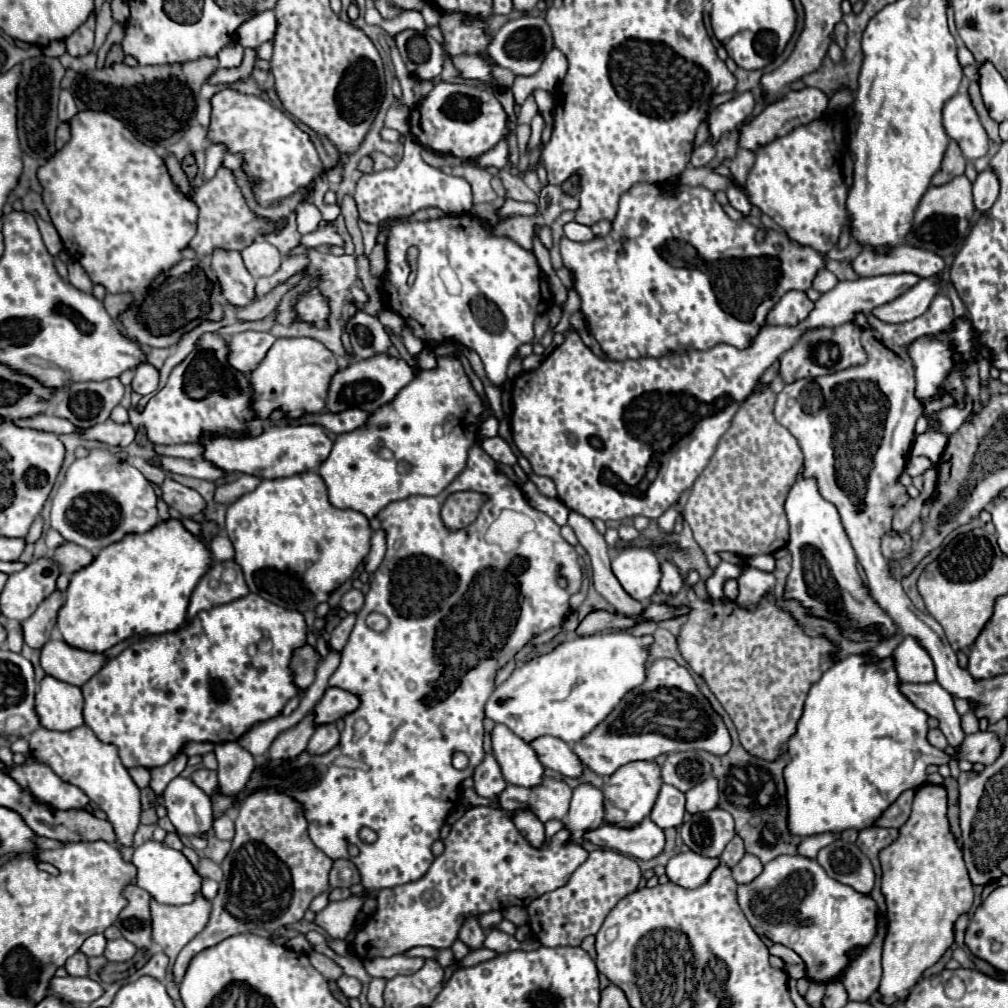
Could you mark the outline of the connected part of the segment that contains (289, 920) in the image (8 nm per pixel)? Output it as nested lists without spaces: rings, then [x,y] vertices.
[[[259,788],[253,790],[251,794],[247,794],[239,806],[239,816],[235,820],[235,838],[233,838],[233,846],[227,854],[227,858],[223,860],[221,868],[223,868],[223,880],[219,884],[219,894],[213,900],[213,910],[211,910],[211,918],[205,926],[203,932],[199,932],[177,956],[175,966],[173,966],[173,974],[175,974],[175,982],[181,982],[191,958],[195,954],[199,954],[205,948],[211,948],[219,942],[223,942],[229,936],[235,934],[245,934],[245,932],[255,932],[255,930],[267,930],[267,932],[275,932],[281,930],[285,926],[291,926],[295,922],[299,922],[305,914],[305,910],[309,908],[311,900],[315,896],[319,896],[321,892],[329,890],[329,882],[327,876],[331,872],[333,860],[323,854],[309,838],[307,832],[307,820],[305,820],[305,812],[303,806],[291,798],[285,792],[279,792],[275,788]]]

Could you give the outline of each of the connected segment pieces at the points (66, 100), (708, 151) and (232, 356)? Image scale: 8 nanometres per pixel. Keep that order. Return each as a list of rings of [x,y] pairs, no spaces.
[[[63,90],[61,98],[59,98],[59,120],[69,124],[75,114],[77,114],[77,106],[73,102],[73,96],[71,96],[69,90]]]
[[[705,142],[705,144],[701,144],[699,148],[693,150],[691,166],[693,168],[703,168],[703,166],[707,166],[713,160],[713,156],[715,156],[715,148],[711,146],[711,142]]]
[[[241,332],[227,338],[227,364],[241,374],[249,374],[267,354],[277,338],[269,332]]]

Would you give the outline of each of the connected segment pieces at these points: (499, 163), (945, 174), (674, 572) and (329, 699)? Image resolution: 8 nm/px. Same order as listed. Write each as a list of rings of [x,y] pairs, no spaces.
[[[507,140],[499,142],[491,152],[483,154],[481,158],[477,158],[479,166],[483,168],[489,168],[489,166],[495,166],[495,168],[503,168],[507,164]]]
[[[951,140],[949,146],[947,146],[947,152],[943,156],[941,168],[939,168],[939,172],[931,180],[931,186],[943,186],[943,184],[951,182],[953,178],[965,174],[965,164],[967,164],[967,160],[963,158],[959,146]]]
[[[663,562],[661,572],[663,572],[663,578],[661,578],[661,584],[659,584],[661,592],[665,592],[669,596],[677,596],[679,590],[683,588],[683,578],[681,578],[679,570],[671,562]]]
[[[327,688],[323,698],[313,708],[315,714],[315,726],[333,724],[341,720],[345,714],[353,712],[359,706],[359,700],[355,694],[341,690],[341,688]]]

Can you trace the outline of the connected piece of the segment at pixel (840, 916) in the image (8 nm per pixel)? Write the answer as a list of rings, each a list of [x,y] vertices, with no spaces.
[[[779,856],[771,860],[763,872],[749,884],[737,886],[739,906],[747,916],[749,924],[759,936],[767,936],[771,942],[783,944],[795,950],[807,964],[807,976],[813,982],[831,982],[835,980],[843,968],[849,964],[847,952],[851,948],[867,946],[875,936],[877,928],[877,904],[871,896],[863,896],[855,892],[851,886],[839,884],[837,880],[829,878],[825,870],[811,858],[805,856]]]

